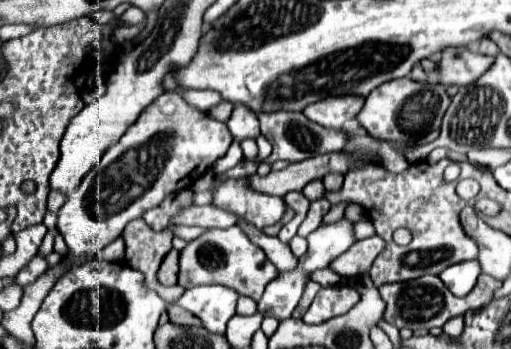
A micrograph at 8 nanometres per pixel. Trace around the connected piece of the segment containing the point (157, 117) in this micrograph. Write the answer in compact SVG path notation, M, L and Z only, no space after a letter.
M184 88L168 90L158 96L146 110L142 110L138 120L128 126L124 136L116 144L112 144L94 164L92 174L86 174L74 196L66 198L66 204L58 212L58 232L66 236L66 244L70 250L68 256L80 262L98 256L104 246L108 246L122 234L124 226L130 220L140 218L144 210L158 206L166 194L196 182L206 172L206 168L210 168L218 158L226 154L228 146L232 144L232 134L228 126L224 122L212 120L202 110L190 106L182 98L182 90Z

